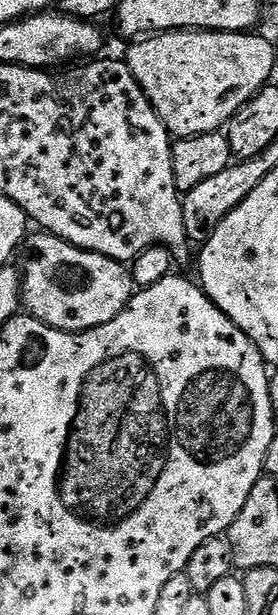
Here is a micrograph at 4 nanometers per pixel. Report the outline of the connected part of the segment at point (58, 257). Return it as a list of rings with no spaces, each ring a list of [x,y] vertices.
[[[36,233],[28,235],[27,247],[34,258],[23,266],[21,276],[21,301],[28,313],[56,330],[80,332],[107,324],[125,310],[135,293],[128,265],[72,246],[54,234]]]

